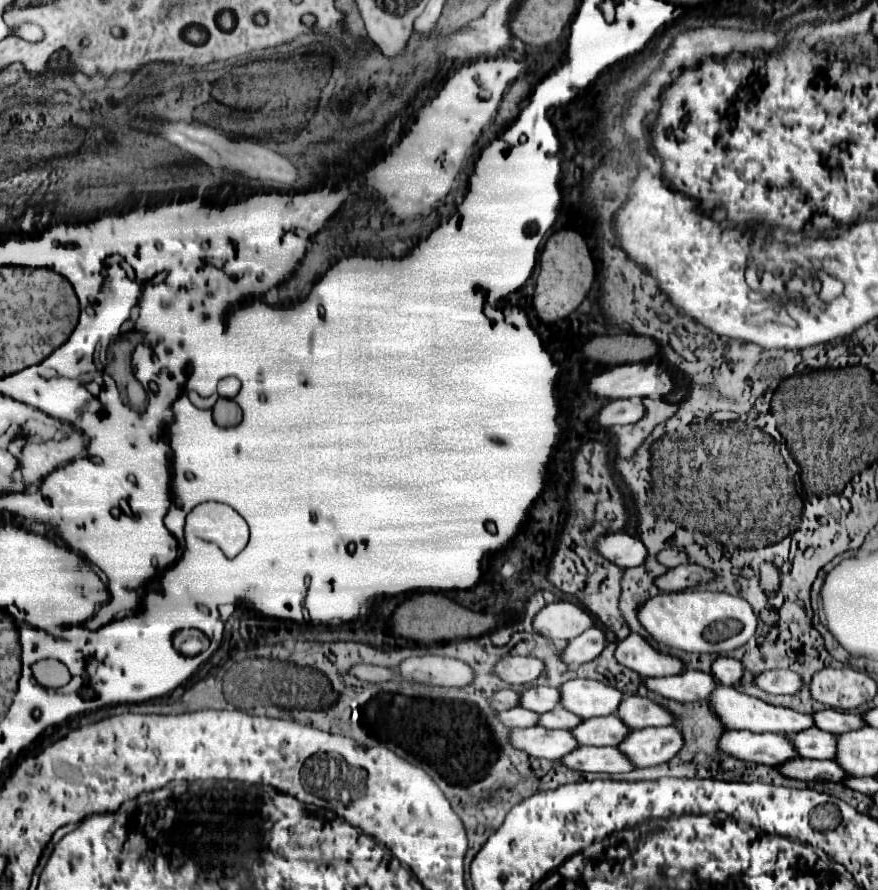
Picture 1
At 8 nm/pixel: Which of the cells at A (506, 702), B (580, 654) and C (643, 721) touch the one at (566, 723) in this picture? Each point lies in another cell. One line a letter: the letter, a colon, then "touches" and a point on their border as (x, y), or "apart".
A: apart
B: apart
C: apart

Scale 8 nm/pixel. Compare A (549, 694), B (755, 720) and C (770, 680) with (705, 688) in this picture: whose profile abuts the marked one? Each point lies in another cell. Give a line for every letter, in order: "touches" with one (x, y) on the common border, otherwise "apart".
A: apart
B: touches (713, 691)
C: apart

